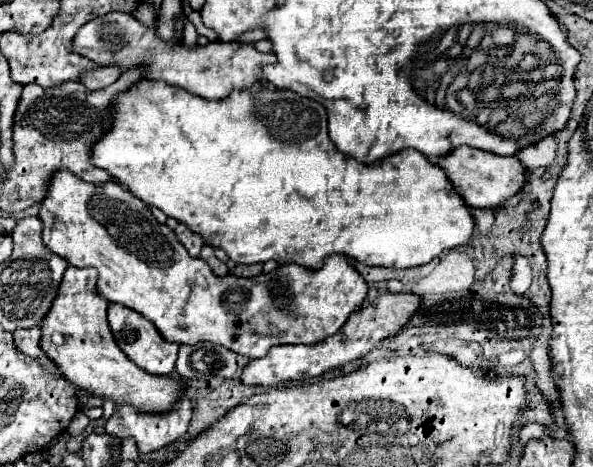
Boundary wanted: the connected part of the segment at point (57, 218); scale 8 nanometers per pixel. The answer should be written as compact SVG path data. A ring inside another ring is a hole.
M66 169L56 171L52 177L48 195L40 207L40 219L44 221L44 245L50 251L64 257L74 267L96 267L98 293L104 299L142 313L156 325L166 341L174 343L196 345L200 341L210 341L250 359L266 355L274 345L314 345L338 335L346 319L362 307L368 293L364 277L342 255L332 255L322 269L302 269L300 265L290 263L256 277L216 277L208 263L200 257L190 257L182 243L178 243L174 231L164 223L158 223L148 205L134 197L126 187L116 181L92 185Z

